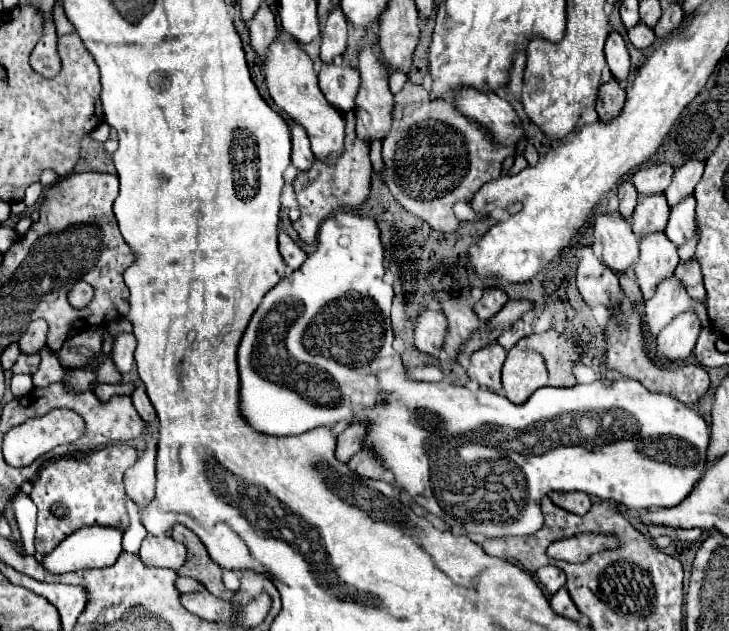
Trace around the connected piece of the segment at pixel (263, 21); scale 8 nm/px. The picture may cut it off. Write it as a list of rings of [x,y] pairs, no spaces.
[[[262,6],[260,12],[256,12],[256,16],[248,24],[248,30],[250,30],[250,46],[256,52],[256,60],[260,62],[266,58],[268,46],[278,36],[276,20],[274,20],[274,14],[270,12],[268,6]]]

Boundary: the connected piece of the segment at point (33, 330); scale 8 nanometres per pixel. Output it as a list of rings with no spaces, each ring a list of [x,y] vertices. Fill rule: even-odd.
[[[34,320],[34,322],[30,322],[30,326],[24,332],[24,336],[18,340],[20,350],[24,354],[38,354],[46,346],[46,332],[48,332],[46,320]]]

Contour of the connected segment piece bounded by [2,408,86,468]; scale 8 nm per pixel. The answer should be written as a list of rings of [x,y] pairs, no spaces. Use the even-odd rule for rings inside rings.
[[[66,408],[54,409],[47,413],[46,416],[42,416],[42,418],[28,420],[26,424],[10,430],[4,436],[4,446],[2,446],[4,460],[10,466],[14,466],[14,468],[30,466],[36,458],[40,458],[42,454],[50,452],[52,448],[56,448],[60,444],[72,444],[72,442],[76,442],[84,432],[86,432],[86,424],[84,424],[84,420],[76,412]]]

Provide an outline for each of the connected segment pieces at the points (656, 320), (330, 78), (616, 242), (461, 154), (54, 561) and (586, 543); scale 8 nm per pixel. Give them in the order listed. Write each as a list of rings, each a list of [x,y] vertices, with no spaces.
[[[672,276],[660,284],[656,296],[646,302],[644,306],[644,330],[648,336],[658,336],[658,332],[670,324],[680,312],[694,312],[702,324],[702,328],[708,328],[708,316],[704,306],[696,306],[696,300],[690,298],[684,290],[684,286]]]
[[[338,62],[324,64],[318,80],[322,94],[334,108],[340,112],[350,112],[354,108],[354,98],[360,90],[360,76],[354,68],[342,66]]]
[[[602,214],[594,224],[594,238],[602,244],[604,264],[616,272],[626,274],[638,258],[638,238],[634,236],[628,220],[616,214]]]
[[[406,82],[404,88],[394,96],[392,116],[394,120],[390,134],[382,142],[382,158],[386,164],[384,184],[408,212],[428,222],[434,230],[454,232],[460,226],[460,220],[452,212],[454,202],[468,202],[482,184],[496,180],[502,174],[504,158],[514,154],[514,146],[494,146],[488,132],[480,130],[478,124],[470,124],[470,120],[462,116],[458,108],[444,100],[430,100],[430,94],[412,82]]]
[[[88,526],[76,530],[72,536],[68,536],[64,542],[60,542],[42,562],[42,566],[48,572],[54,574],[66,574],[76,570],[92,570],[92,568],[104,568],[112,566],[116,562],[116,556],[122,552],[122,530],[114,528],[100,528],[100,526]]]
[[[578,532],[576,536],[552,542],[546,548],[546,556],[554,558],[554,560],[564,560],[564,562],[570,562],[570,564],[580,564],[596,552],[614,550],[618,546],[620,546],[620,540],[614,534]]]

